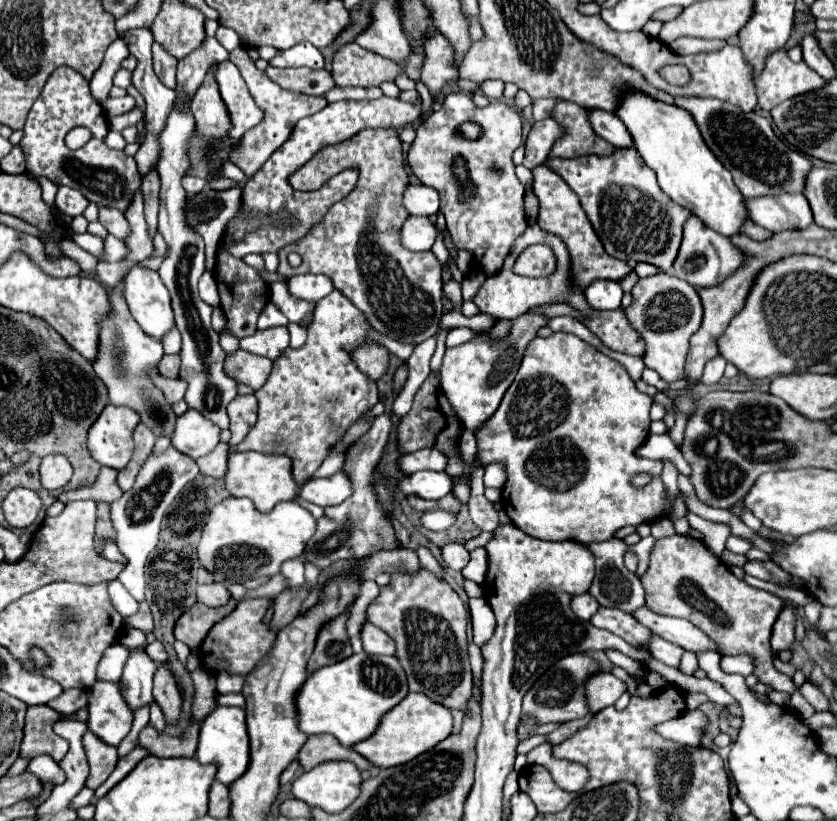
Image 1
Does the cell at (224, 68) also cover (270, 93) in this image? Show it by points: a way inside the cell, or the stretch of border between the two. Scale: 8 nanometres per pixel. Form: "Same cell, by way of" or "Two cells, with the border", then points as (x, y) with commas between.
Two cells, with the border (229, 59), (232, 64), (238, 67), (254, 102), (264, 110), (263, 120), (254, 128), (248, 130), (242, 137)

